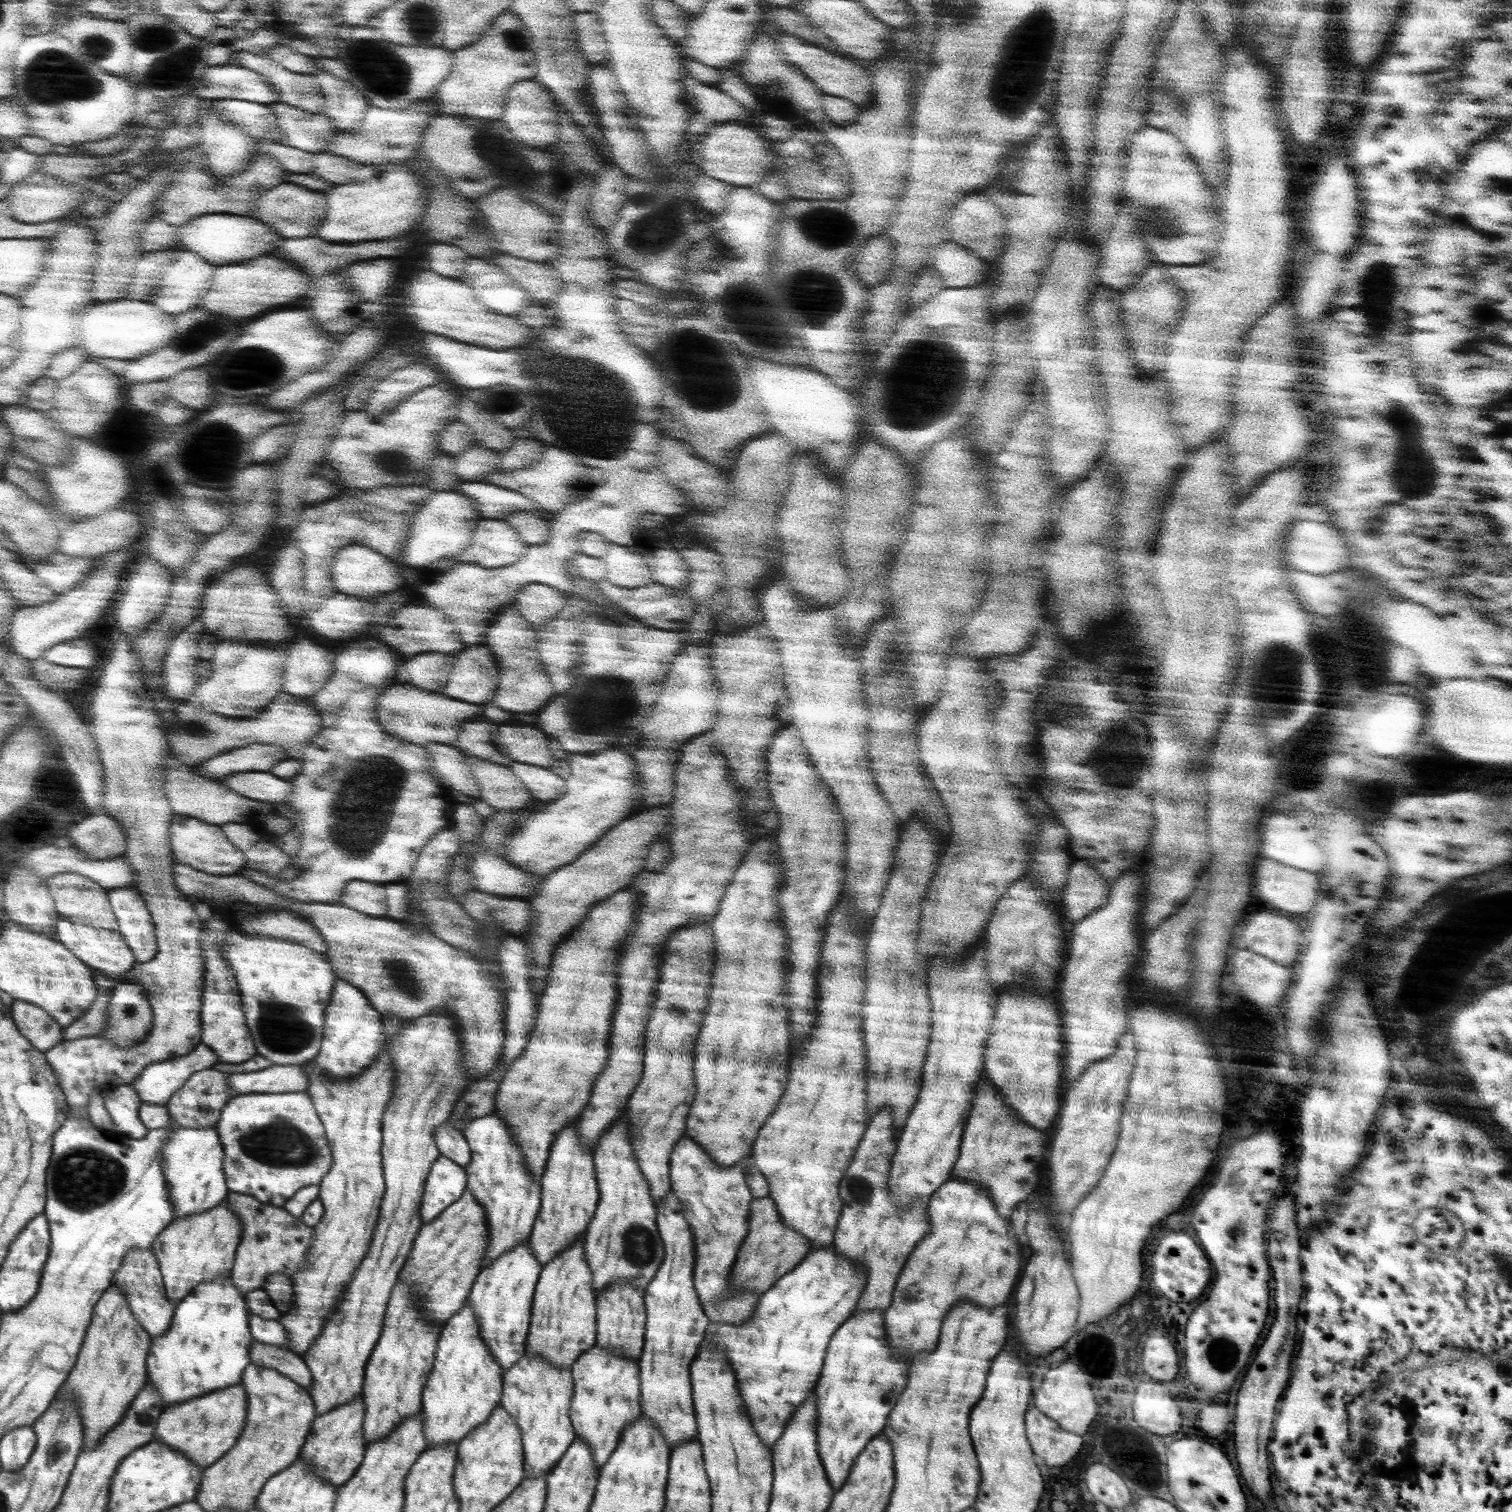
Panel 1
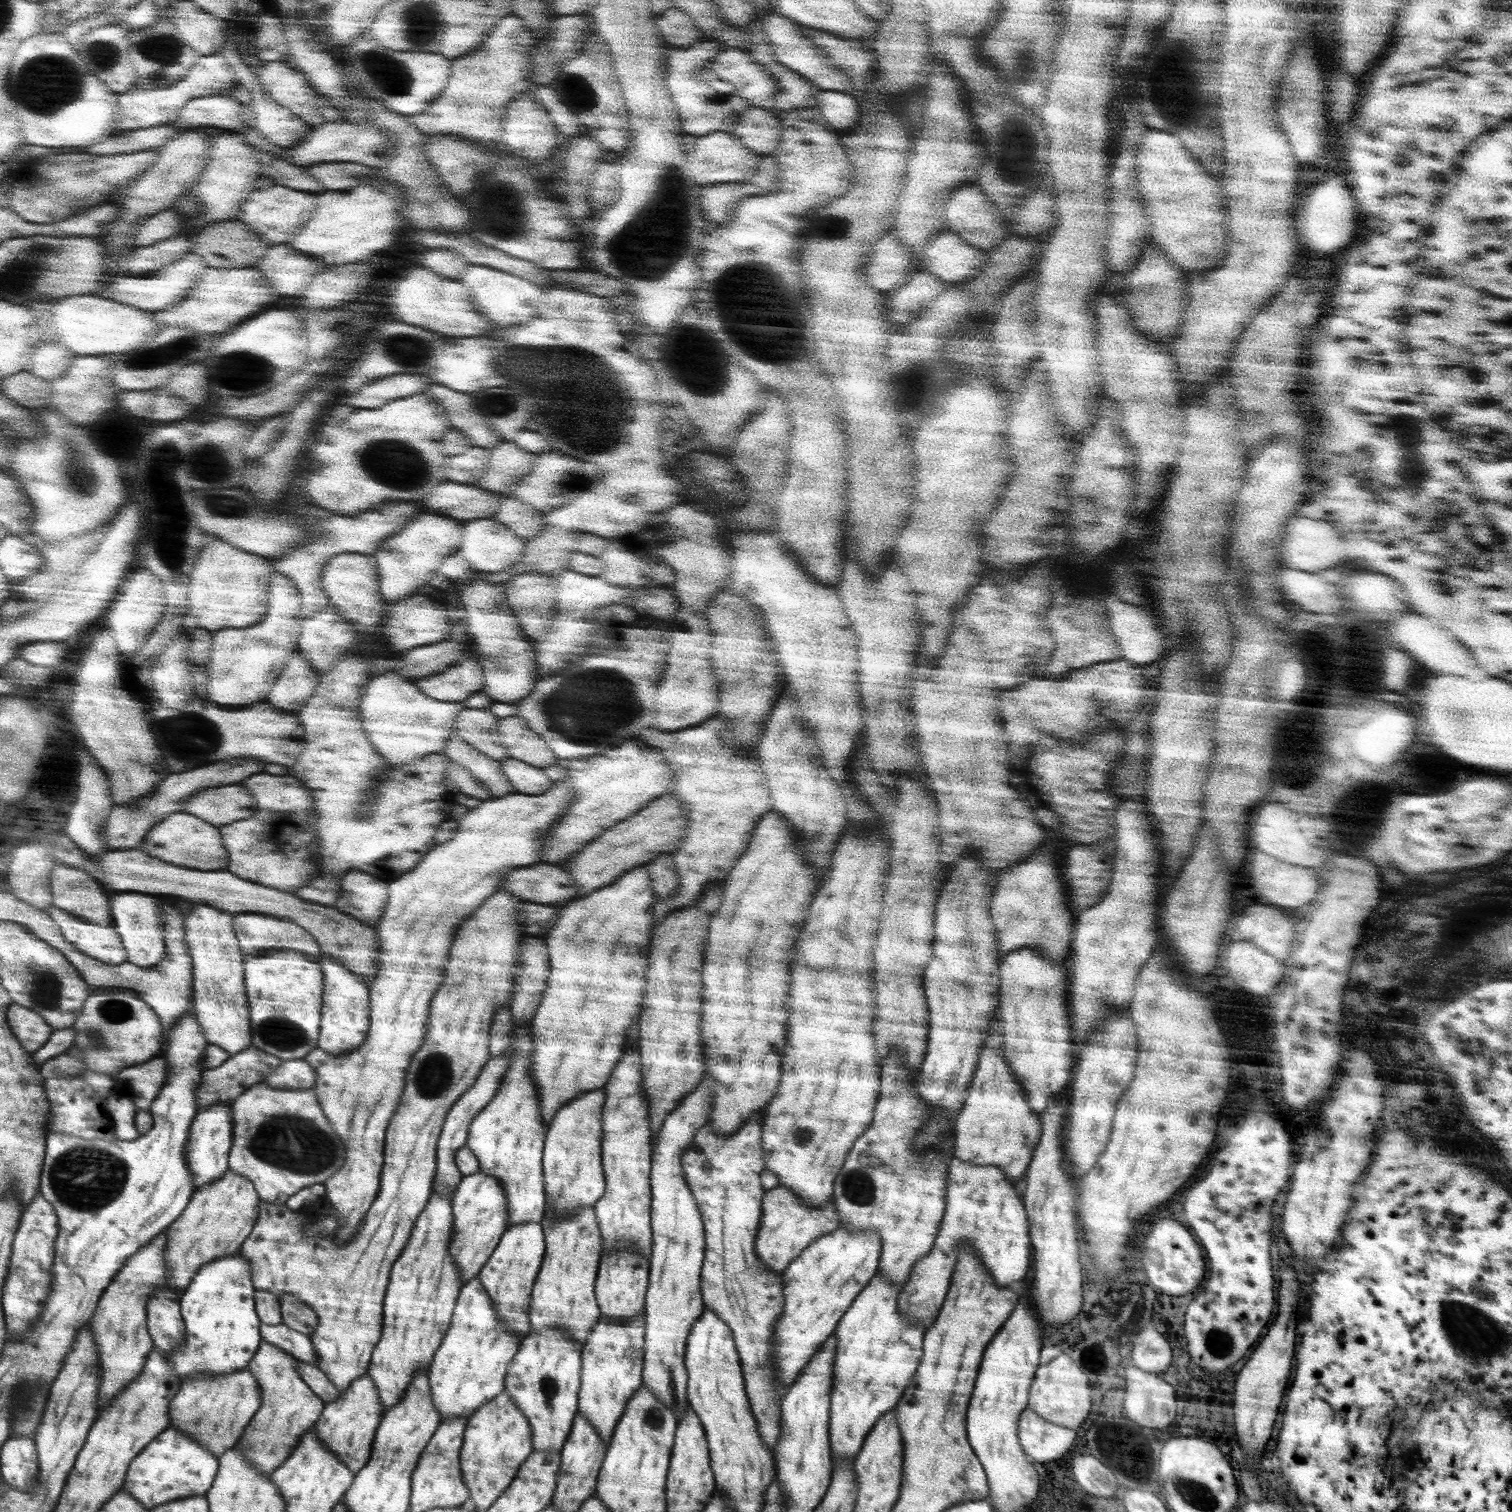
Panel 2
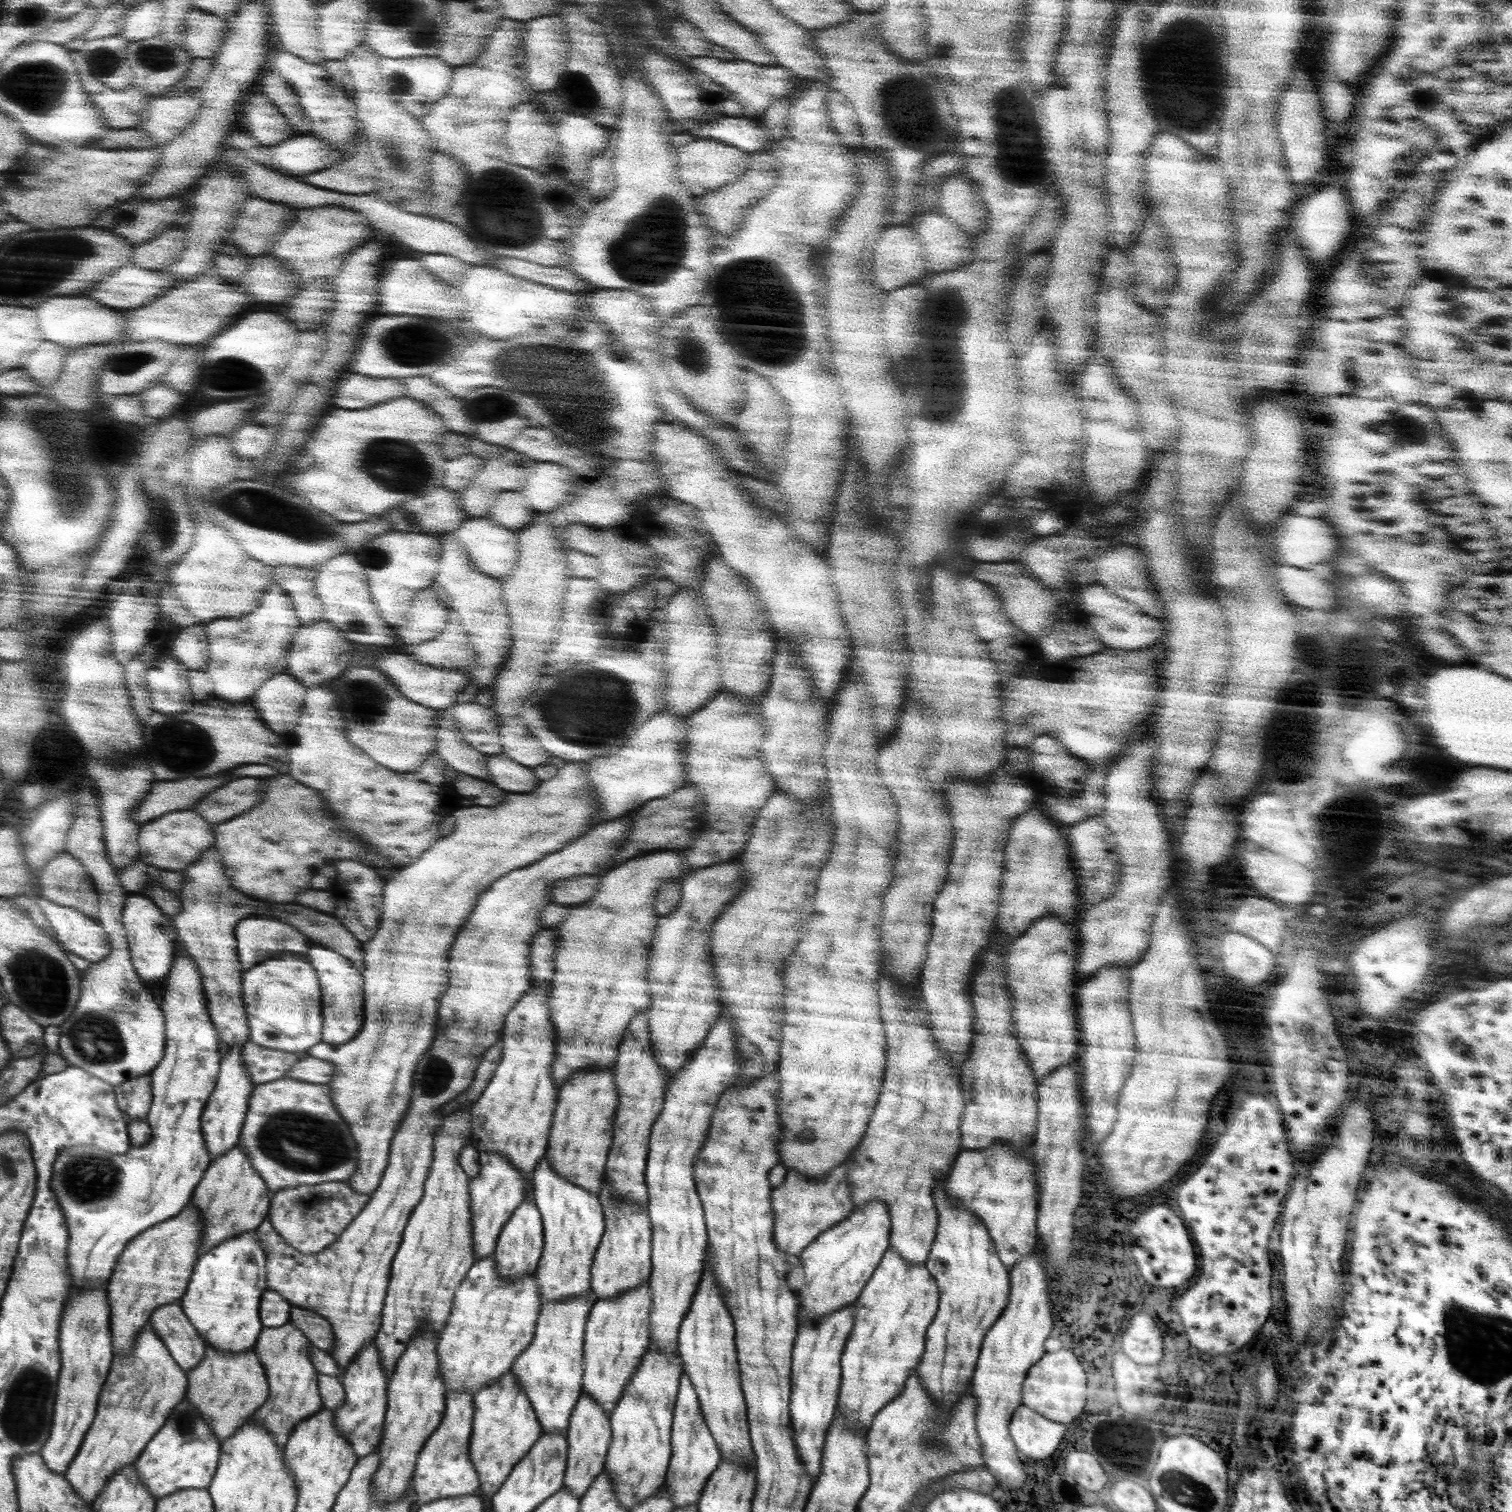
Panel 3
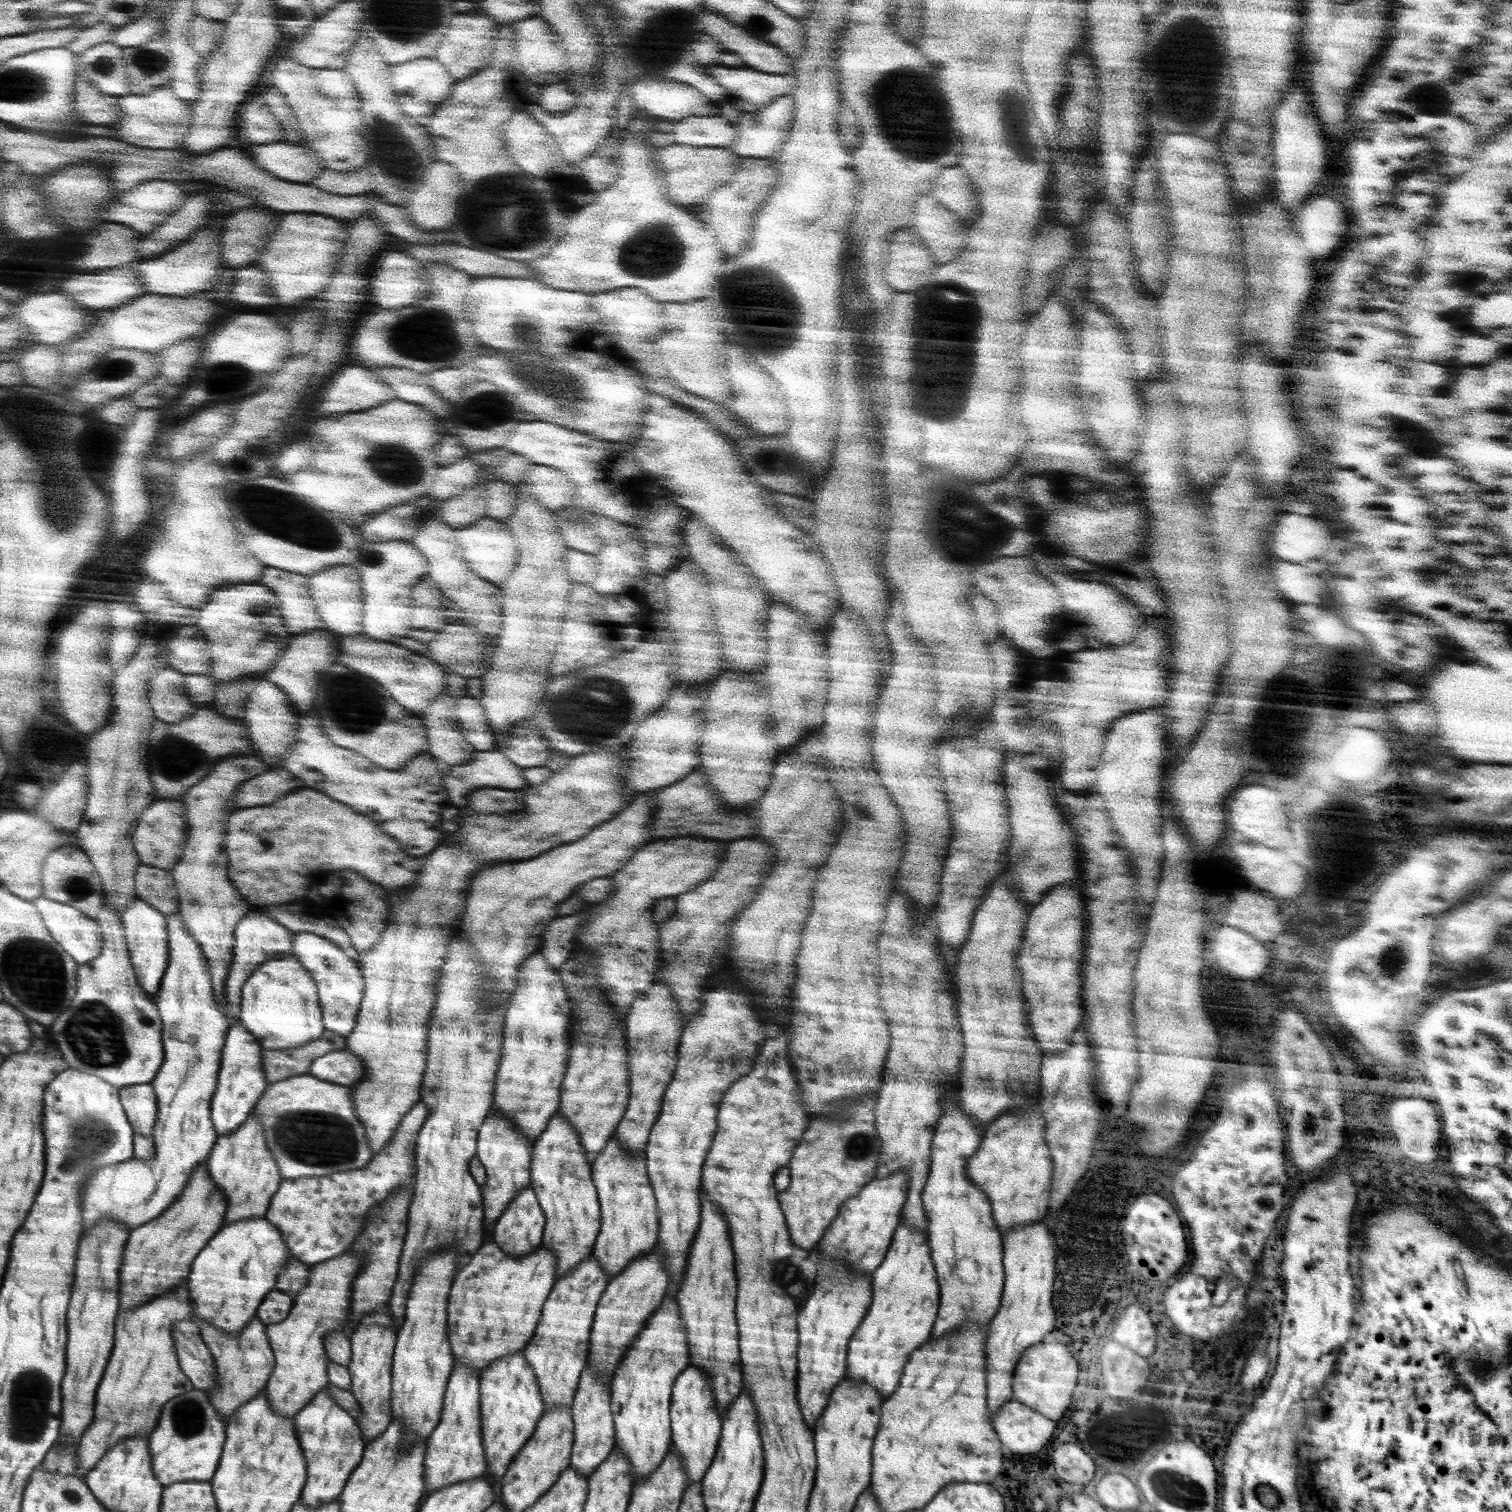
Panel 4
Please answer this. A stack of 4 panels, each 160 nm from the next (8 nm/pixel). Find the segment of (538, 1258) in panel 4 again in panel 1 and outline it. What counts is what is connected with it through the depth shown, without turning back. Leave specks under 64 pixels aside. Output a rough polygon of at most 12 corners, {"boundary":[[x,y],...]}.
{"boundary":[[470,1300],[443,1325],[421,1403],[427,1450],[492,1414],[502,1368]]}

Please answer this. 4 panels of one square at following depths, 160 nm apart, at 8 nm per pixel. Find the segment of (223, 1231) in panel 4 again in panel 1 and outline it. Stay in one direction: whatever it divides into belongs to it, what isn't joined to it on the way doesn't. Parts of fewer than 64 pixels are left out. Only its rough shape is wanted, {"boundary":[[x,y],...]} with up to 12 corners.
{"boundary":[[232,1277],[199,1284],[153,1337],[164,1408],[244,1378],[254,1336]]}

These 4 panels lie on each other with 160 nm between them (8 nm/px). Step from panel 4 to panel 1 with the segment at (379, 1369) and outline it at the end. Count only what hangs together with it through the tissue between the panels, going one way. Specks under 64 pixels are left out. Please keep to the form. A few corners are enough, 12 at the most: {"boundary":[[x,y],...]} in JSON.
{"boundary":[[363,1395],[318,1414],[300,1458],[340,1488],[368,1450]]}

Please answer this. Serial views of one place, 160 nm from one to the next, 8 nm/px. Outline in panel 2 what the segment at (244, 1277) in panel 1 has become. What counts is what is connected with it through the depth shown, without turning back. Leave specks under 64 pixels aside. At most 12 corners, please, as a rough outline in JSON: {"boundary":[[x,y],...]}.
{"boundary":[[524,902],[459,926],[353,1239],[261,1201],[257,1291],[317,1312],[340,1394],[369,1370],[393,1264],[433,1195],[436,1146],[512,1004]]}

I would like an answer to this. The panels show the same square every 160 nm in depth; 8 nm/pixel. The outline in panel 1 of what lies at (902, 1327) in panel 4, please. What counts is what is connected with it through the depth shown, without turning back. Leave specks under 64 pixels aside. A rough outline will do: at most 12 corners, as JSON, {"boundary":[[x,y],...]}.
{"boundary":[[883,1309],[854,1311],[815,1386],[835,1492],[908,1382]]}

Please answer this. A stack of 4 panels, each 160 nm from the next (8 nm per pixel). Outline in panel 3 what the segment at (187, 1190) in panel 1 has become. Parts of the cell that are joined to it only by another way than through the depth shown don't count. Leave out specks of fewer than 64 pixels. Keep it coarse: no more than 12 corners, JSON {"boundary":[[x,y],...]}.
{"boundary":[[228,1046],[200,1128],[211,1162],[240,1143],[257,1086]]}

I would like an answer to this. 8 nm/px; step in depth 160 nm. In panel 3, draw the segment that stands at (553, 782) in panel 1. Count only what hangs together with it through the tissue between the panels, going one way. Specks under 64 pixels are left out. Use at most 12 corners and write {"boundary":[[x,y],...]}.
{"boundary":[[504,754],[488,756],[492,783],[527,793],[540,783],[531,767]]}

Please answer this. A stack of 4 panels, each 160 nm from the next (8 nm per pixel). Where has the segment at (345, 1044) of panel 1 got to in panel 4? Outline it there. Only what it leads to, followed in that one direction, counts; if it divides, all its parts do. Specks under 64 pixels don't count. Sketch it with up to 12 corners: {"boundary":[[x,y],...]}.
{"boundary":[[294,935],[324,1028],[347,1037],[365,998],[362,963],[329,938]]}

